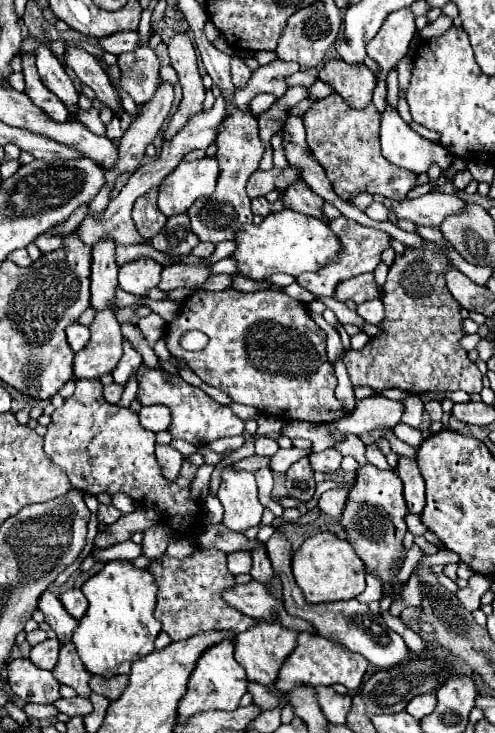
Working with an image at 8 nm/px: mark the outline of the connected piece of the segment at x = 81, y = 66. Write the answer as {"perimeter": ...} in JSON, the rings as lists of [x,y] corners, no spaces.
{"perimeter":[[[72,47],[66,51],[64,59],[66,59],[66,65],[76,73],[76,77],[96,93],[98,101],[102,101],[114,115],[122,111],[120,97],[112,87],[108,75],[104,73],[104,69],[98,65],[96,57],[92,57],[80,47]]]}

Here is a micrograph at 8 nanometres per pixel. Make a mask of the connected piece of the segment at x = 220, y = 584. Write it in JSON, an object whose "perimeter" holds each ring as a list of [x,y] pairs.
{"perimeter":[[[194,543],[194,553],[190,557],[174,559],[164,553],[156,559],[150,559],[150,565],[146,569],[152,573],[154,583],[158,585],[154,617],[162,623],[162,631],[166,631],[172,637],[172,641],[182,641],[200,631],[210,629],[242,633],[256,625],[256,619],[240,613],[238,609],[232,609],[222,599],[222,591],[232,589],[236,585],[234,575],[226,567],[224,551],[204,549],[198,543]]]}

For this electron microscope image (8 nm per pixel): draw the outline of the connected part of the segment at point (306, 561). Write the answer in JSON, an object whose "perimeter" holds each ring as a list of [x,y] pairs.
{"perimeter":[[[318,533],[306,539],[300,545],[300,549],[292,553],[292,571],[308,603],[354,599],[366,587],[366,581],[364,581],[366,573],[362,569],[362,559],[356,555],[356,551],[348,541],[342,541],[332,533]]]}

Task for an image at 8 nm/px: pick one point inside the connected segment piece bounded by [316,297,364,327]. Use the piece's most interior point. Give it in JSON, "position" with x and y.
{"position":[344,315]}

